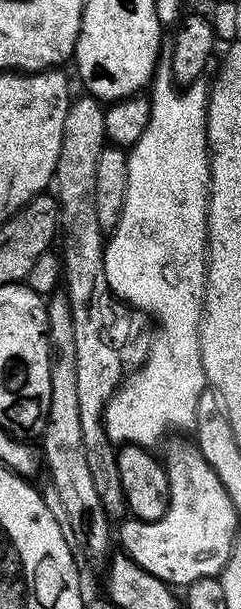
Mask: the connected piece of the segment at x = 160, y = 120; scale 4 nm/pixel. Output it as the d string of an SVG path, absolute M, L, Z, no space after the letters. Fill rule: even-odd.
M164 39L157 54L156 67L153 70L153 79L149 85L149 103L151 104L151 118L143 135L128 151L129 167L127 168L127 200L123 204L123 216L119 216L119 224L108 235L105 243L105 275L107 284L115 291L122 302L128 304L134 311L142 310L143 313L153 316L159 324L159 332L154 338L153 344L145 358L143 366L122 383L119 395L113 400L114 407L119 408L120 420L113 418L106 419L105 429L108 432L110 441L115 444L130 444L146 448L156 447L156 443L168 432L169 426L178 426L181 430L188 431L192 427L199 404L199 396L207 389L205 373L203 372L203 360L201 359L201 339L199 327L201 324L201 311L203 309L203 298L205 292L205 268L207 265L207 243L209 233L207 232L207 216L209 215L209 191L211 183L209 180L209 138L206 135L206 110L209 107L208 85L204 81L197 81L187 87L180 88L174 80L174 69L172 67L172 53L174 46L172 39Z

